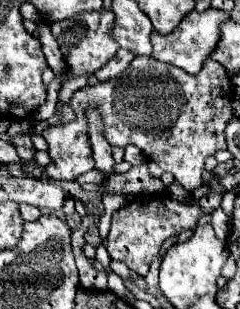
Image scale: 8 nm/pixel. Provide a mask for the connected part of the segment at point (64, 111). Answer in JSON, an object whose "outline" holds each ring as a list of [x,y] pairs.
{"outline":[[[66,101],[66,103],[56,103],[56,113],[60,117],[58,123],[72,123],[76,119],[76,111],[72,111],[72,105]]]}

